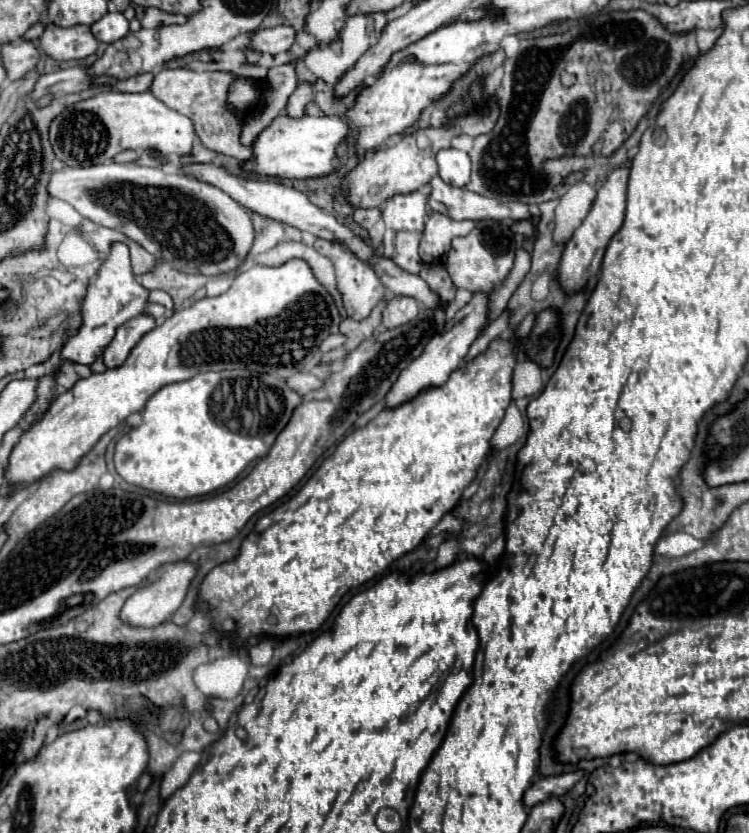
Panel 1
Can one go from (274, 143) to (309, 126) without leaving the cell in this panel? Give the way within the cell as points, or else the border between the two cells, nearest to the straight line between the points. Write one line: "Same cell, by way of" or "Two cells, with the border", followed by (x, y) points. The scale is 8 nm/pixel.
Same cell, by way of (293, 141)

